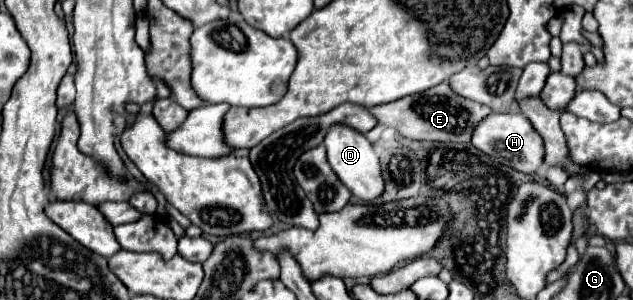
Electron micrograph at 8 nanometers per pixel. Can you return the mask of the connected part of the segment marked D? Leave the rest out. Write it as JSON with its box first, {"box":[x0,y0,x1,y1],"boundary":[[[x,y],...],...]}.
{"box":[324,125,384,203],"boundary":[[[338,125],[338,127],[330,129],[330,133],[326,135],[324,147],[328,151],[328,163],[330,163],[332,171],[338,175],[338,179],[350,189],[350,193],[356,199],[360,199],[364,203],[372,203],[374,199],[378,199],[384,193],[384,179],[382,179],[378,157],[362,133],[350,129],[350,127]]]}

